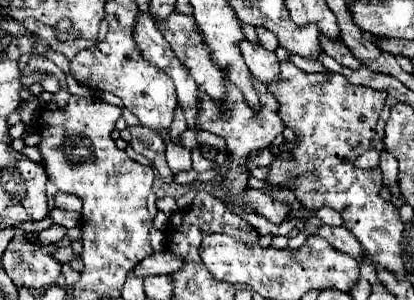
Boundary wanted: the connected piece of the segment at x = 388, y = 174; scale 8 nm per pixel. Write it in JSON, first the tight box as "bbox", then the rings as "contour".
{"bbox":[379,150,397,188],"contour":[[[385,150],[379,156],[379,170],[383,174],[385,188],[391,188],[393,184],[397,184],[397,160]]]}

